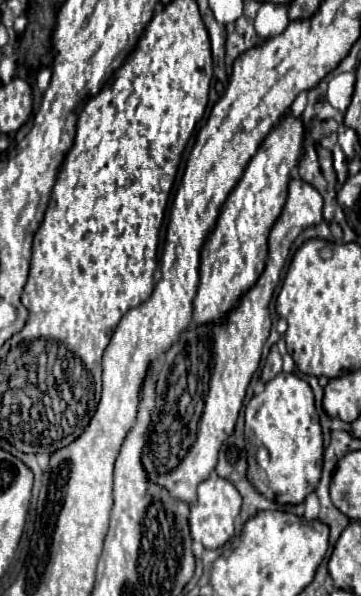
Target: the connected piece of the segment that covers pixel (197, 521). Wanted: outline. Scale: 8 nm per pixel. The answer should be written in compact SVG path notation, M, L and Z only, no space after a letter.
M212 473L198 485L198 503L190 507L192 539L200 541L206 549L220 549L234 535L234 519L240 513L240 505L242 499L238 489L228 479L220 479L216 473Z

